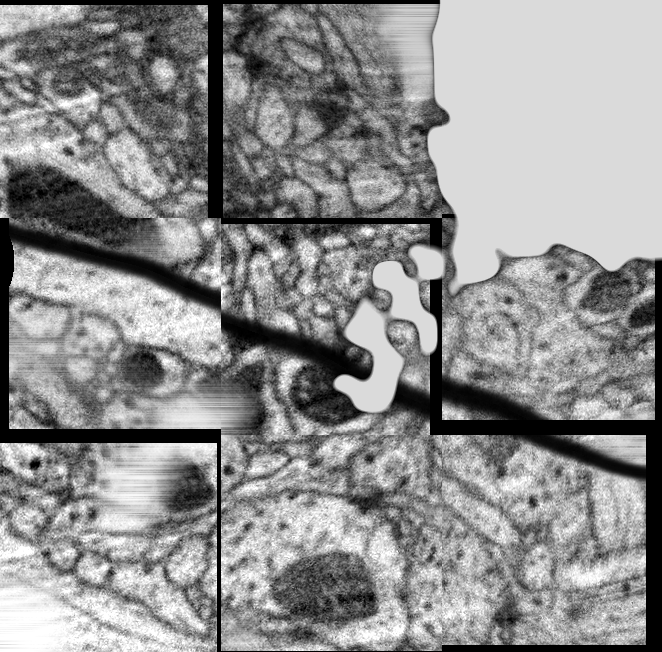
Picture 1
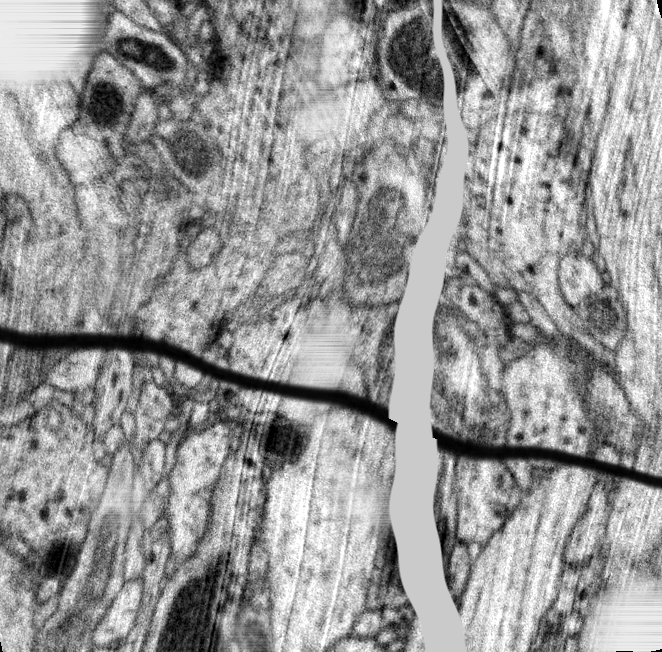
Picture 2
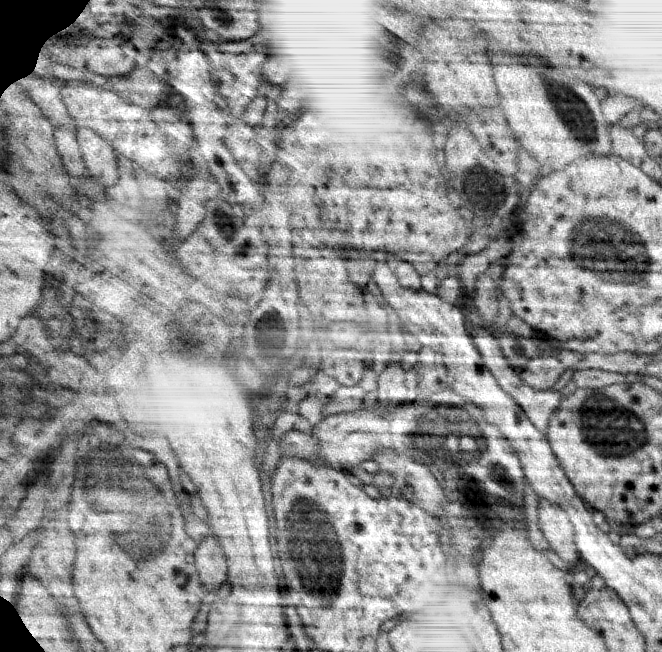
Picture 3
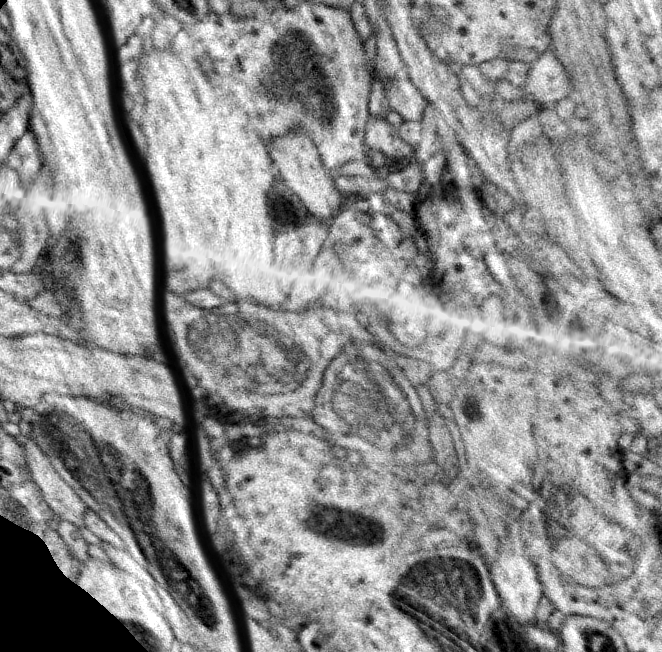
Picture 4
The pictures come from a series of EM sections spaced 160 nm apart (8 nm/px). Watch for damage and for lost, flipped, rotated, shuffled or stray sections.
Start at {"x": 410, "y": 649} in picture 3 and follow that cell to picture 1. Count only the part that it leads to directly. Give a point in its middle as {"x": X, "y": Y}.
{"x": 135, "y": 164}

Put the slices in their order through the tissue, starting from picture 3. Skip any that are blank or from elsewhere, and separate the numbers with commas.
3, 1, 2, 4

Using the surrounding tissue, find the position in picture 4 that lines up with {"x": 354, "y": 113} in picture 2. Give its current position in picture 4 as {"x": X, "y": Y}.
{"x": 480, "y": 506}

